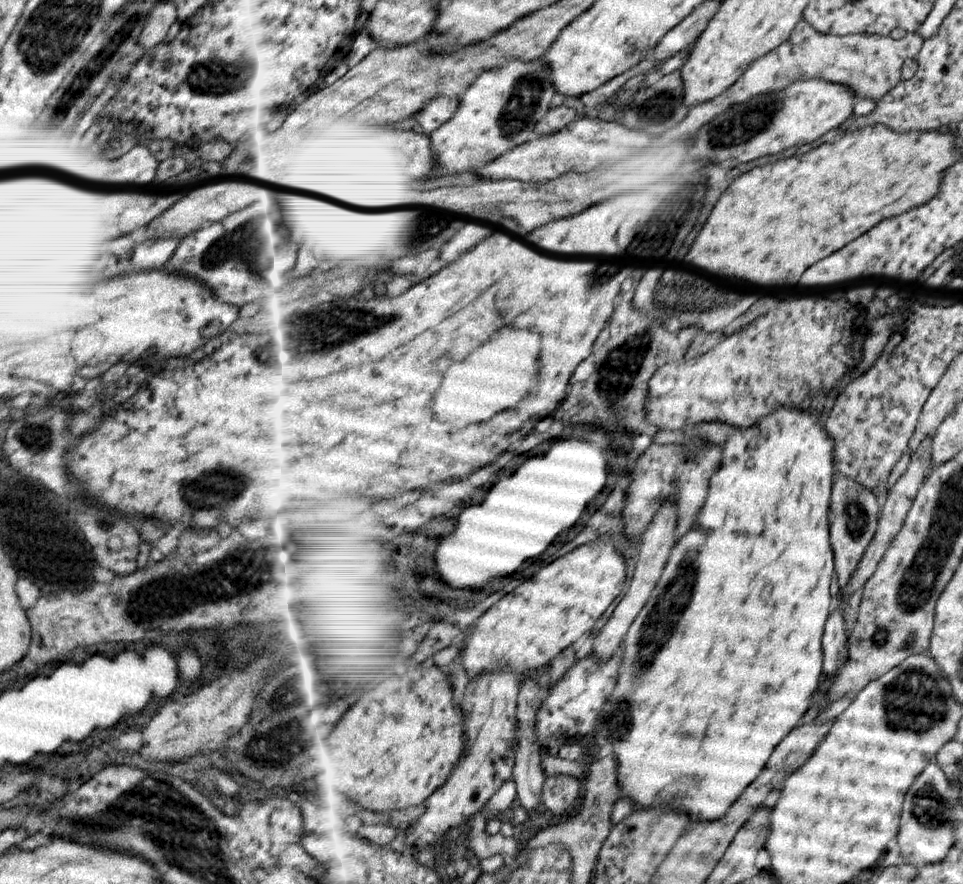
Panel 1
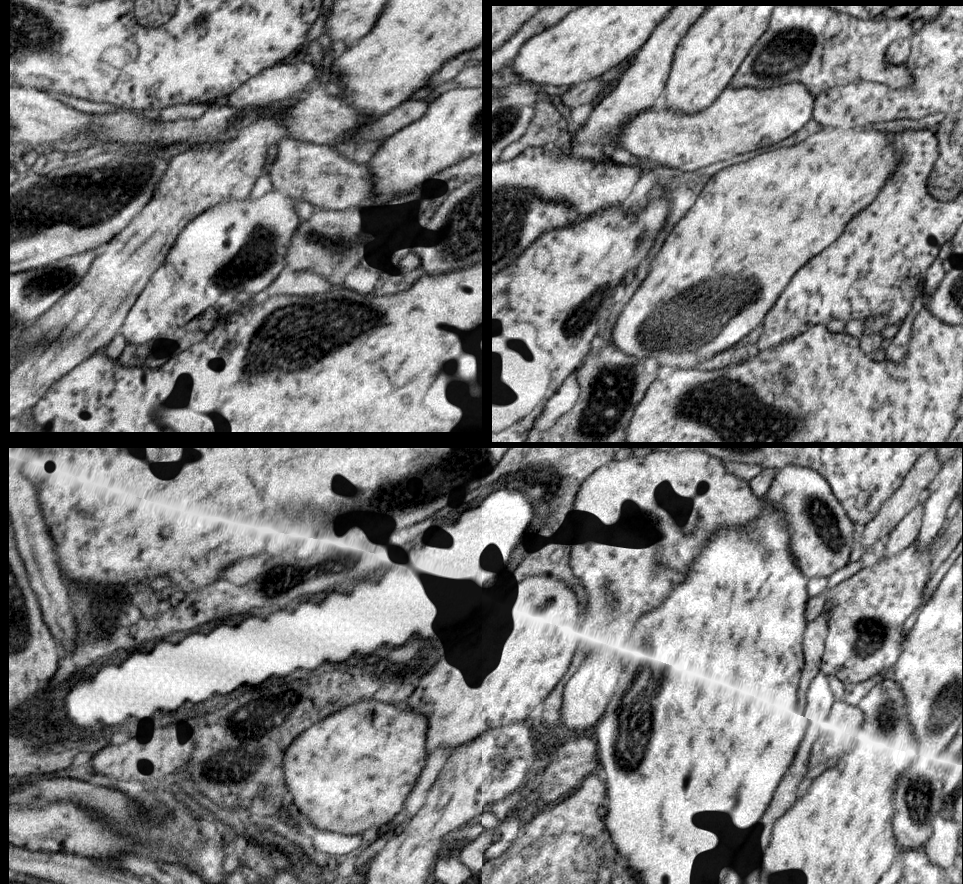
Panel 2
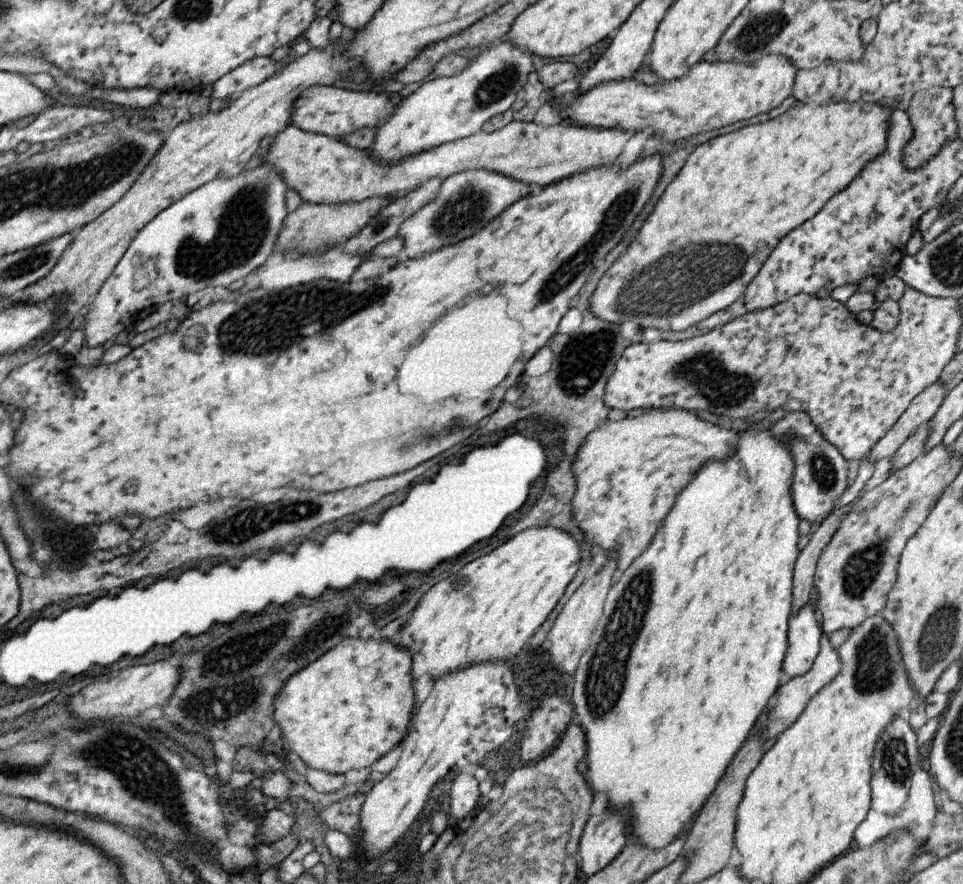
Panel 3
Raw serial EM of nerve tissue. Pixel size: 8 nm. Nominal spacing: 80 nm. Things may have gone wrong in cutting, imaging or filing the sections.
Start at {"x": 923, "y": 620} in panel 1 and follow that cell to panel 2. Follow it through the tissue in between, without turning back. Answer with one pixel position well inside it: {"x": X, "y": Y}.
{"x": 865, "y": 612}

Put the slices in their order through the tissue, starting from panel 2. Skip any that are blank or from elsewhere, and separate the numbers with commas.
2, 3, 1

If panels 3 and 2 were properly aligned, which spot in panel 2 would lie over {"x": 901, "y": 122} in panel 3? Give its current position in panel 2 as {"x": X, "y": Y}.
{"x": 931, "y": 145}

